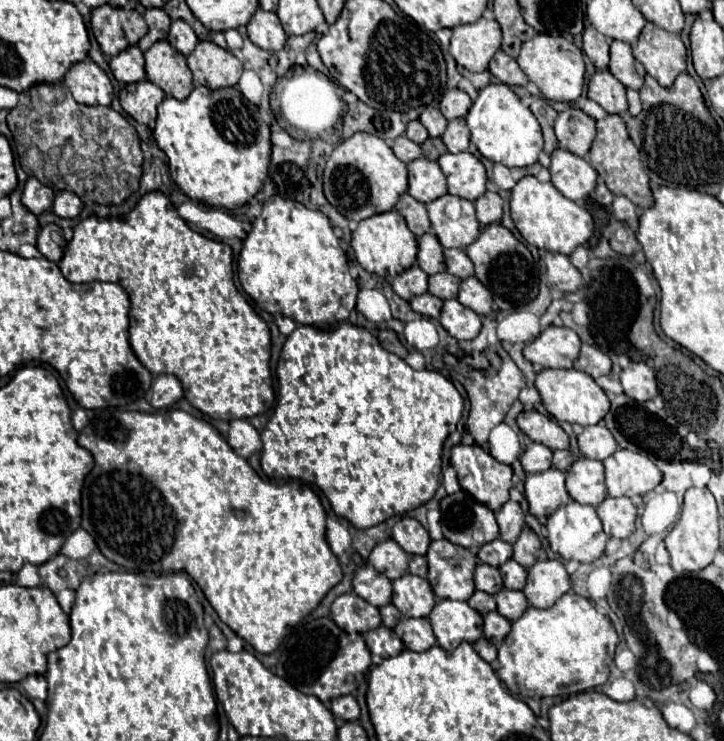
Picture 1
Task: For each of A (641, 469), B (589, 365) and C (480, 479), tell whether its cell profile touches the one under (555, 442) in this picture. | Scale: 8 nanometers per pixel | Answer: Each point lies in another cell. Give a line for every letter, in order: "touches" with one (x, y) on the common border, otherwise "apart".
A: apart
B: apart
C: apart

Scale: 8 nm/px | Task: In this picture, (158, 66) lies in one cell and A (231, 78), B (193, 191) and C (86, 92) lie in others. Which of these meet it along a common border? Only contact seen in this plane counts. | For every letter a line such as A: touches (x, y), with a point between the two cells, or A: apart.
A: touches (190, 70)
B: touches (183, 98)
C: apart

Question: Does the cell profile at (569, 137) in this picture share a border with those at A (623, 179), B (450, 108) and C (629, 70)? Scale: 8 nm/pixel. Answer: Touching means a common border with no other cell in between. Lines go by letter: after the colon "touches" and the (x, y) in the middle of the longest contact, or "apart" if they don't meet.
A: touches (593, 140)
B: apart
C: apart

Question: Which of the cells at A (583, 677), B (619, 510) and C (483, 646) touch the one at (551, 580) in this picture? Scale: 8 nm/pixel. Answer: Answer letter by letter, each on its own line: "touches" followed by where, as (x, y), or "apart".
A: touches (549, 606)
B: apart
C: apart

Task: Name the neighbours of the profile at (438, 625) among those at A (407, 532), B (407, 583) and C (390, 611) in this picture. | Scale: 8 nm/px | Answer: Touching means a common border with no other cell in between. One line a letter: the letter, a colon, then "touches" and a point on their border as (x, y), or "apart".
A: apart
B: touches (432, 608)
C: apart

